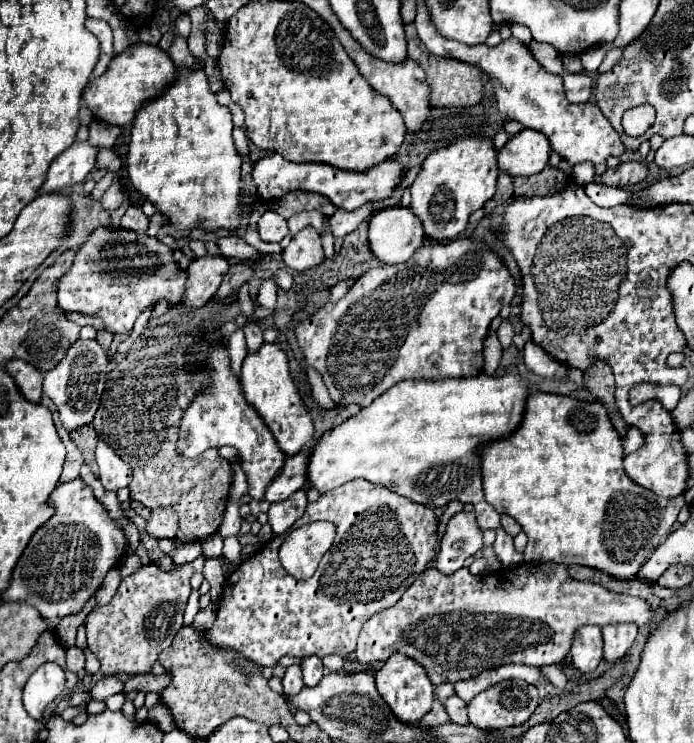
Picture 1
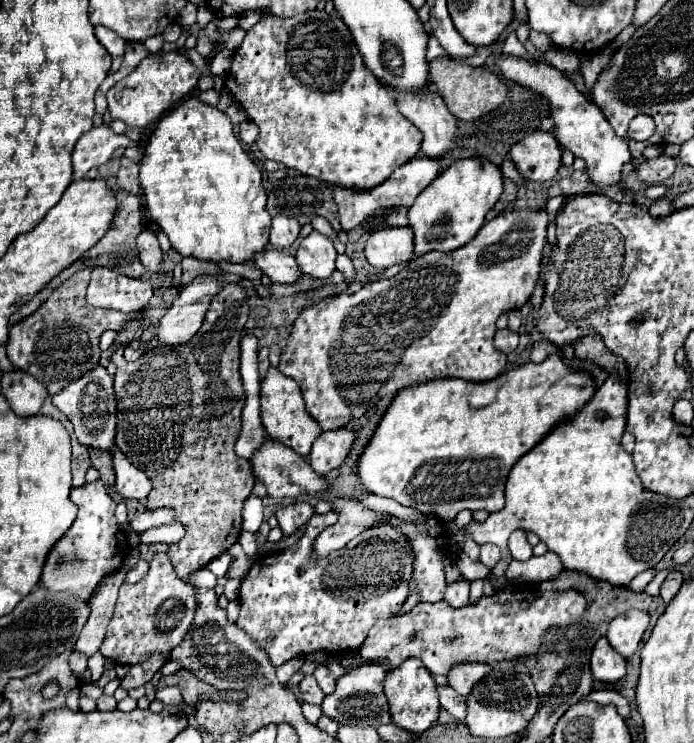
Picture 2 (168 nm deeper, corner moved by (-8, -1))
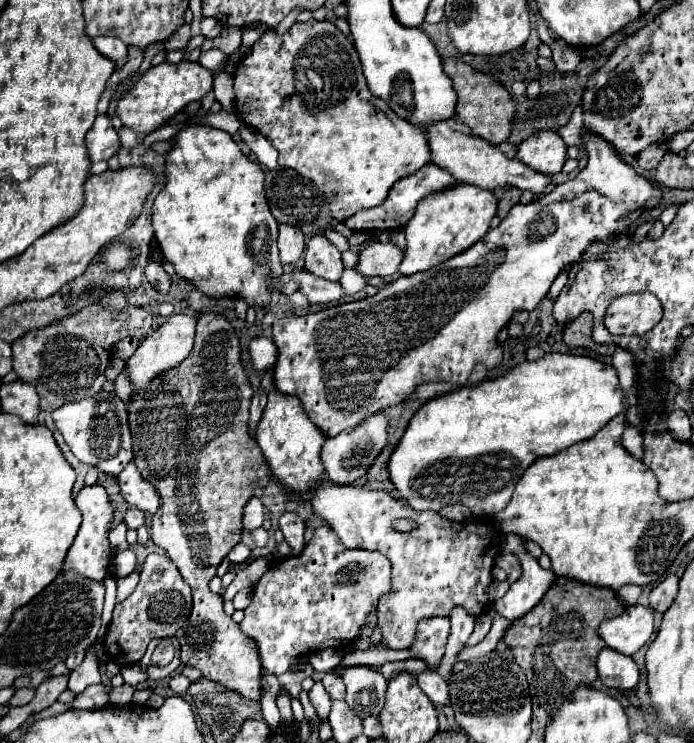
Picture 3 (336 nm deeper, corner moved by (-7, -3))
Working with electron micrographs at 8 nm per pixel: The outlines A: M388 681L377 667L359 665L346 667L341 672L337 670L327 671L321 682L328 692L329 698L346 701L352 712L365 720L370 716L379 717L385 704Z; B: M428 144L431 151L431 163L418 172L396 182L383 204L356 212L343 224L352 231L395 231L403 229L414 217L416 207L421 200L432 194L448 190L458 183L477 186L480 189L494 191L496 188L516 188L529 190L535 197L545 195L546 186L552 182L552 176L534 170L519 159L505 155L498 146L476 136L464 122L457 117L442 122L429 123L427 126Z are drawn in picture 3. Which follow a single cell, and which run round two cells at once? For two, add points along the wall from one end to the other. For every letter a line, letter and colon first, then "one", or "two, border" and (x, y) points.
A: two, border (340, 672), (340, 677), (346, 691), (344, 694), (345, 700)
B: two, border (431, 163), (443, 167), (458, 182)

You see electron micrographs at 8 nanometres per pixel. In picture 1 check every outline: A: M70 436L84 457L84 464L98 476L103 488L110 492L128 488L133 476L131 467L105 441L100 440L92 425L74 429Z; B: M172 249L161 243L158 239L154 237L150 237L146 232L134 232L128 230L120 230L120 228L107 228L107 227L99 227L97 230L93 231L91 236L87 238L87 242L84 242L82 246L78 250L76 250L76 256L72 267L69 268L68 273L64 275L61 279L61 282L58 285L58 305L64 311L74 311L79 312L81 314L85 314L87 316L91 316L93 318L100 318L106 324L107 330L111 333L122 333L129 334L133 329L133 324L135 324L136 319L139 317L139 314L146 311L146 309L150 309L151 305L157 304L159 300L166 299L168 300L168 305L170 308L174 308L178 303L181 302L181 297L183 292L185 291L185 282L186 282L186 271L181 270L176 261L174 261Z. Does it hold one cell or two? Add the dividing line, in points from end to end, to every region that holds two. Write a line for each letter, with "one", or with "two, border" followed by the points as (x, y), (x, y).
A: two, border (99, 439), (94, 449), (97, 474)
B: one

